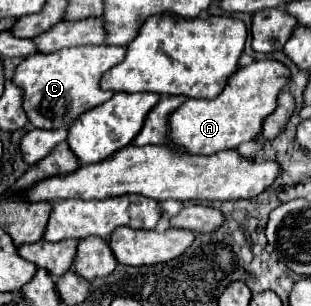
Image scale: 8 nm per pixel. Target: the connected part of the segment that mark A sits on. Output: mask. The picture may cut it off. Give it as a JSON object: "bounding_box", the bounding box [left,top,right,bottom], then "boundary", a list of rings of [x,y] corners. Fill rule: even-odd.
{"bounding_box":[169,60,291,154],"boundary":[[[259,60],[239,68],[221,96],[213,100],[187,100],[169,118],[169,140],[183,146],[191,154],[215,154],[219,150],[237,148],[241,142],[253,140],[261,132],[265,116],[277,108],[277,96],[291,82],[287,66],[277,60]]]}

